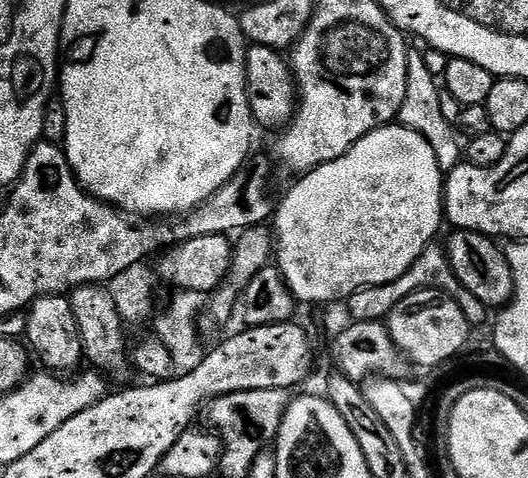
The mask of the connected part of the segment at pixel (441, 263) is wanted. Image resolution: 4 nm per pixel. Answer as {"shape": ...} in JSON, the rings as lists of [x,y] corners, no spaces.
{"shape":[[[434,242],[425,248],[423,254],[419,254],[417,261],[403,275],[395,278],[395,282],[360,288],[355,295],[350,296],[347,307],[349,307],[350,314],[353,315],[352,319],[356,322],[384,321],[391,314],[391,310],[395,310],[395,306],[399,306],[399,302],[403,302],[403,298],[424,288],[434,288],[440,292],[446,292],[451,299],[459,302],[459,310],[463,310],[469,325],[477,326],[477,324],[483,323],[485,315],[487,315],[485,304],[479,302],[479,298],[475,298],[475,294],[468,292],[459,282],[459,278],[453,273],[448,251],[442,245],[440,248],[439,245],[440,243]]]}

